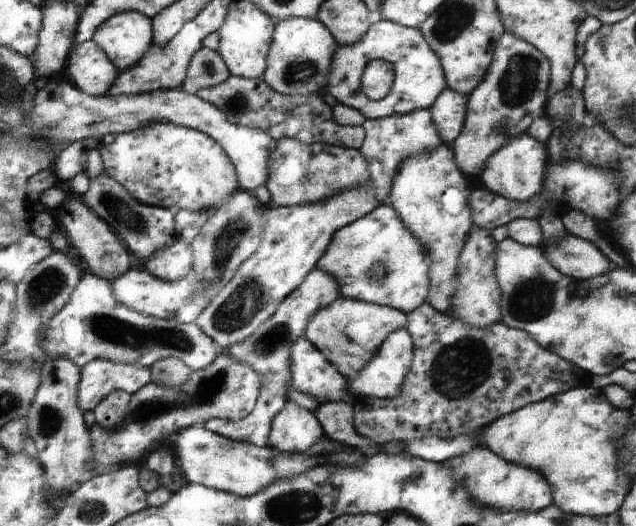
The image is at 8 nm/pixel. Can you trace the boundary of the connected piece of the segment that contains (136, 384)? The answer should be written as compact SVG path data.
M94 360L83 368L80 389L80 405L84 413L96 411L110 393L124 390L140 392L151 382L151 368L140 365L124 365L106 360Z

